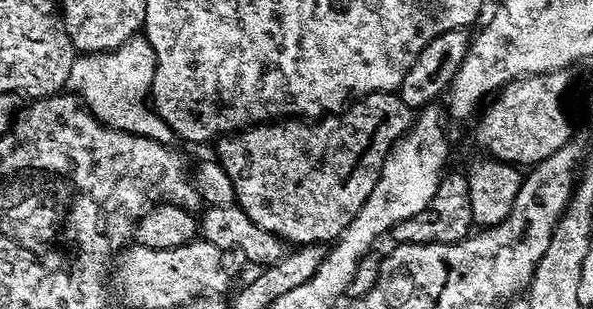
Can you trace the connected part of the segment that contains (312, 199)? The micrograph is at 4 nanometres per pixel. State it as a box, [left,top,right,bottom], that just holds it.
[215,92,414,246]

